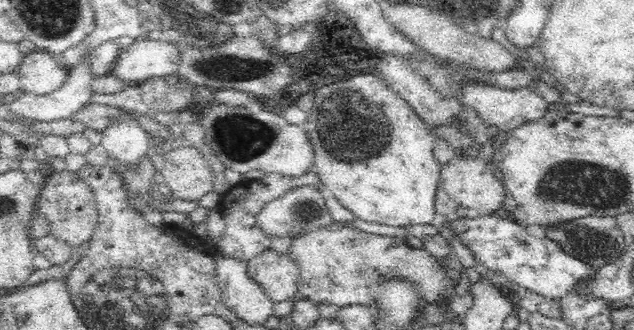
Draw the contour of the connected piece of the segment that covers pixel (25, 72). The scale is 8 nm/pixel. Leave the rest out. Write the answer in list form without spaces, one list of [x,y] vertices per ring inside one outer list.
[[[38,49],[34,51],[34,53],[30,53],[30,55],[24,57],[24,61],[20,63],[20,71],[18,71],[18,76],[22,79],[21,90],[34,95],[48,95],[60,89],[60,87],[64,85],[68,74],[69,70],[62,68],[62,66],[58,64],[57,55]]]

